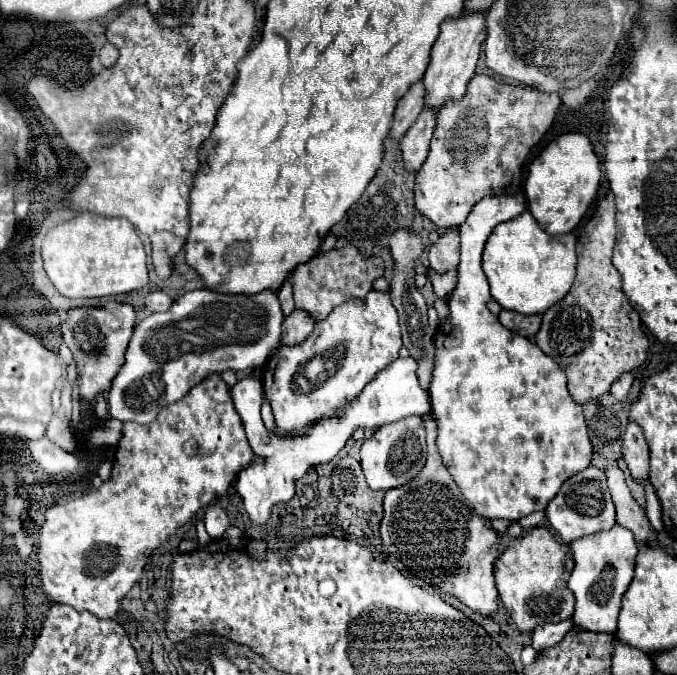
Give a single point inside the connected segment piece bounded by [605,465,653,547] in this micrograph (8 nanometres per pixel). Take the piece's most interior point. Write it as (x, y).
(629, 514)

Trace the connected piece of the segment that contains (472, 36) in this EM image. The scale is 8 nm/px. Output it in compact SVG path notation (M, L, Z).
M463 13L459 19L447 19L441 25L441 33L431 49L431 61L423 77L425 85L425 107L439 113L447 101L461 101L467 93L467 83L475 75L479 49L485 39L485 15L483 13Z

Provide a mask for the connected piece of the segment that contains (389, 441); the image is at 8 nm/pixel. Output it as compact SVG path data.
M409 417L405 421L395 421L381 425L361 447L361 467L371 489L393 489L409 483L425 465L427 445L425 445L425 427L419 417Z

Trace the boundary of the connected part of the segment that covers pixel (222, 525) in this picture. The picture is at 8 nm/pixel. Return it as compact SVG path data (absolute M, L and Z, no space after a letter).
M219 505L207 507L207 511L205 511L205 529L207 529L207 533L213 539L219 539L225 533L227 527L229 527L229 519L227 519L225 511Z

